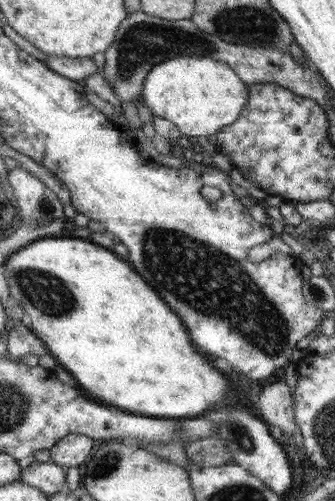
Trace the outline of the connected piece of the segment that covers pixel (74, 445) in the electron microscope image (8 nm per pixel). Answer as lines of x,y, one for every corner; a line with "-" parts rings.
68,434
50,451
50,462
65,469
80,467
93,454
94,439
79,434

